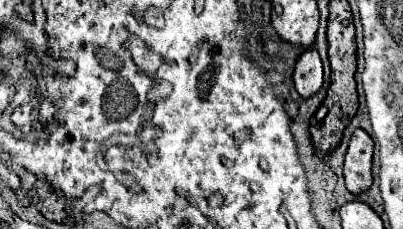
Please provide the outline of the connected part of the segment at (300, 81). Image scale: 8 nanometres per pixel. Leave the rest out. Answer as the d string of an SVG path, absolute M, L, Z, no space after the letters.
M315 49L303 51L299 55L293 79L295 79L295 87L297 87L301 97L311 97L321 89L321 85L323 85L323 65L321 65L321 57Z

